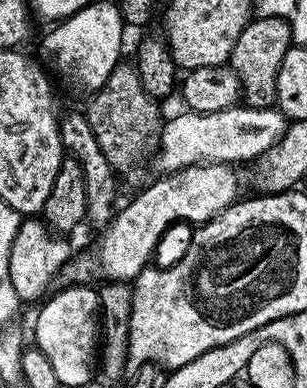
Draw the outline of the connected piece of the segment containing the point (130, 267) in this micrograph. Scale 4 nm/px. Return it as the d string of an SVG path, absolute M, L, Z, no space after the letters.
M191 165L176 173L165 174L142 190L124 210L113 216L112 221L103 226L100 242L96 245L96 261L90 254L69 260L62 270L62 277L68 283L88 283L93 279L96 265L100 273L112 283L131 282L149 264L152 252L160 241L160 236L175 221L193 221L199 227L205 221L230 207L240 193L240 181L235 168L229 165Z

